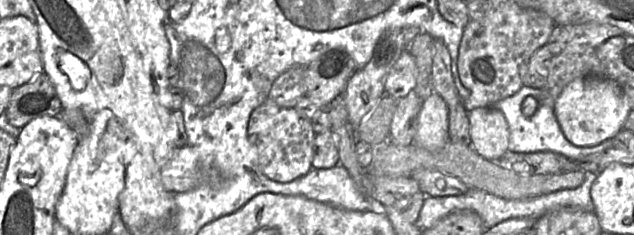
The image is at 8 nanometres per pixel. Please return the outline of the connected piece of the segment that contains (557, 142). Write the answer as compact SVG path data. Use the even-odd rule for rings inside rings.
M522 86L515 94L512 96L506 97L497 103L495 103L493 106L488 106L488 107L494 107L499 109L505 116L508 127L509 127L509 145L508 145L508 151L510 152L515 152L515 153L534 153L534 152L543 152L543 151L550 151L554 153L561 154L571 160L576 160L588 155L593 155L600 153L610 147L612 147L612 141L611 139L603 141L602 143L595 145L595 146L589 146L589 147L582 147L582 146L576 146L572 144L564 135L560 124L556 118L554 108L548 105L540 105L537 111L530 117L525 116L522 113L522 103L523 100L527 96L533 96L535 97L538 101L540 100L540 95L541 92L538 92L534 90L532 87L526 87Z

